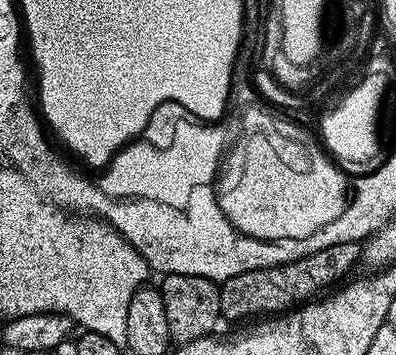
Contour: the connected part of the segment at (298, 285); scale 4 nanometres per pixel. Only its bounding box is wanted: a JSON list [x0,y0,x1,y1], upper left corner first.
[218,241,361,322]

